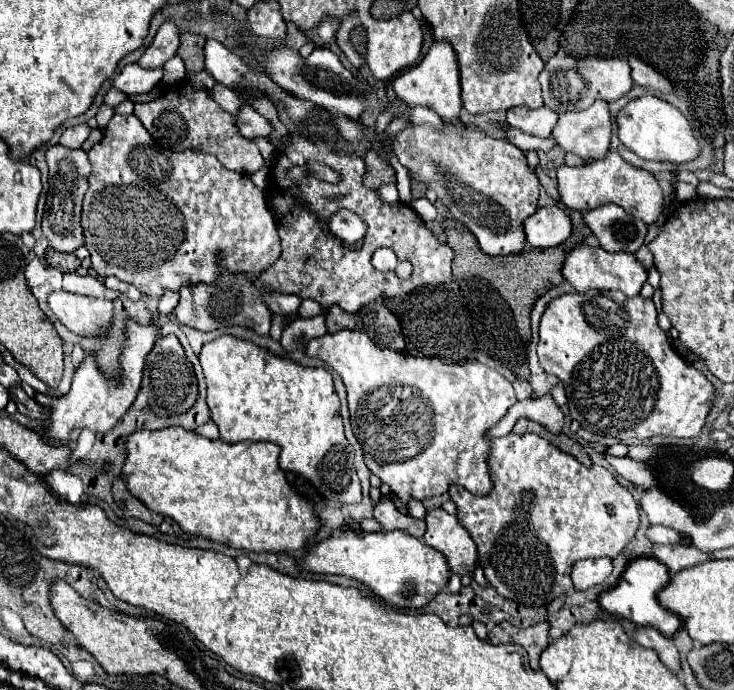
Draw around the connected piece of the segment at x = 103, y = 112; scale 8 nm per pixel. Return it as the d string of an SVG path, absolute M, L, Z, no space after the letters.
M103 104L97 114L96 114L96 121L98 124L98 127L101 129L105 129L111 118L114 116L114 108L107 105Z

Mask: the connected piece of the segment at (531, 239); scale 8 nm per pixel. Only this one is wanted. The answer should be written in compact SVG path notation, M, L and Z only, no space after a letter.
M557 204L539 208L523 222L525 244L531 248L551 248L565 242L571 234L571 220Z

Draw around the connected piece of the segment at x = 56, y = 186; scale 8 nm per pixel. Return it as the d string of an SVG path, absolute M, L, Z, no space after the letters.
M61 144L49 146L45 152L49 164L49 192L43 214L43 234L57 252L75 252L85 244L81 228L81 204L87 192L87 178L91 174L91 164L85 150L69 150Z

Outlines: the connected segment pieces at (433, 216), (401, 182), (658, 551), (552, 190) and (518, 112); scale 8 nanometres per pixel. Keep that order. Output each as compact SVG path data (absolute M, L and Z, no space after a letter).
M419 198L419 200L413 200L411 202L411 208L415 208L415 212L421 216L421 218L425 218L425 222L431 222L431 220L437 220L437 216L439 216L439 212L437 212L437 208L427 200L427 198Z
M393 155L389 156L389 162L396 172L399 200L409 204L412 201L409 173Z
M675 544L675 546L653 546L653 558L659 560L661 564L665 564L669 568L671 574L677 574L685 568L691 568L699 562L705 562L709 554L703 554L703 552L695 552L695 548L691 546L681 546L681 544Z
M539 166L535 168L535 174L537 174L537 178L539 178L539 182L541 182L541 186L545 188L545 192L553 198L553 200L557 200L559 202L559 192L557 192L557 184L555 184L555 180L553 178L549 178Z
M517 106L507 112L507 122L511 128L517 128L525 134L547 138L553 126L557 124L557 114L545 106L537 110L531 110L527 106Z

